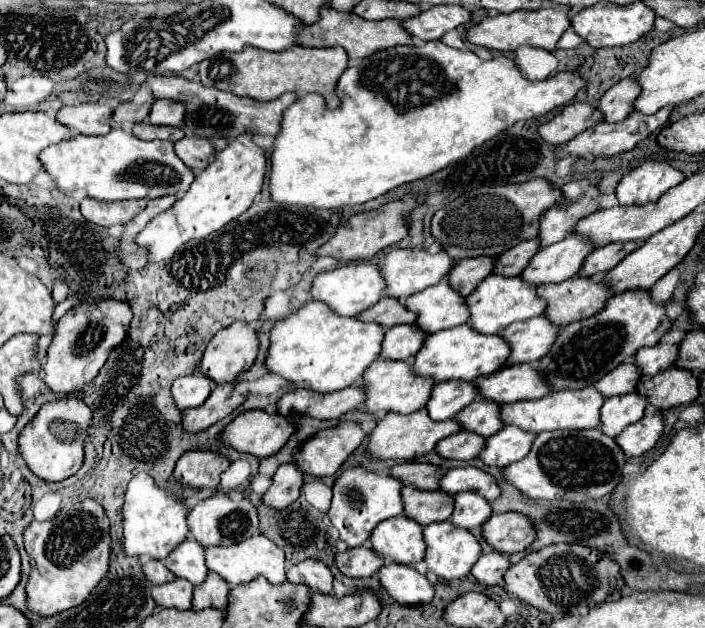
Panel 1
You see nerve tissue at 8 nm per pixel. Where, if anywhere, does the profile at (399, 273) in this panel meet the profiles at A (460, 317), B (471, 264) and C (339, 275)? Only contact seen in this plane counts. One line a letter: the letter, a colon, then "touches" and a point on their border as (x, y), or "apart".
A: touches (423, 289)
B: touches (449, 270)
C: touches (382, 278)

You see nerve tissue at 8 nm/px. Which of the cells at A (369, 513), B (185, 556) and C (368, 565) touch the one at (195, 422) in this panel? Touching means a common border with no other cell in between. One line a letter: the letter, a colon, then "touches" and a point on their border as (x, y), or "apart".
A: apart
B: apart
C: apart

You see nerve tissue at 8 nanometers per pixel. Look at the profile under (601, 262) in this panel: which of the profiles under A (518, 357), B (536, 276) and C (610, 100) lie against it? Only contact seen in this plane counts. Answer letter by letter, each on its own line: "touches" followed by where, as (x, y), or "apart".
A: apart
B: touches (583, 261)
C: apart

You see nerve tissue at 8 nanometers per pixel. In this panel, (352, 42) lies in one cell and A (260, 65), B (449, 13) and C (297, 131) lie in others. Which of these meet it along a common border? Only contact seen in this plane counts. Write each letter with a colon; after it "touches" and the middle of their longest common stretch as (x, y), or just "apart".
A: touches (326, 47)
B: touches (408, 31)
C: touches (389, 47)

